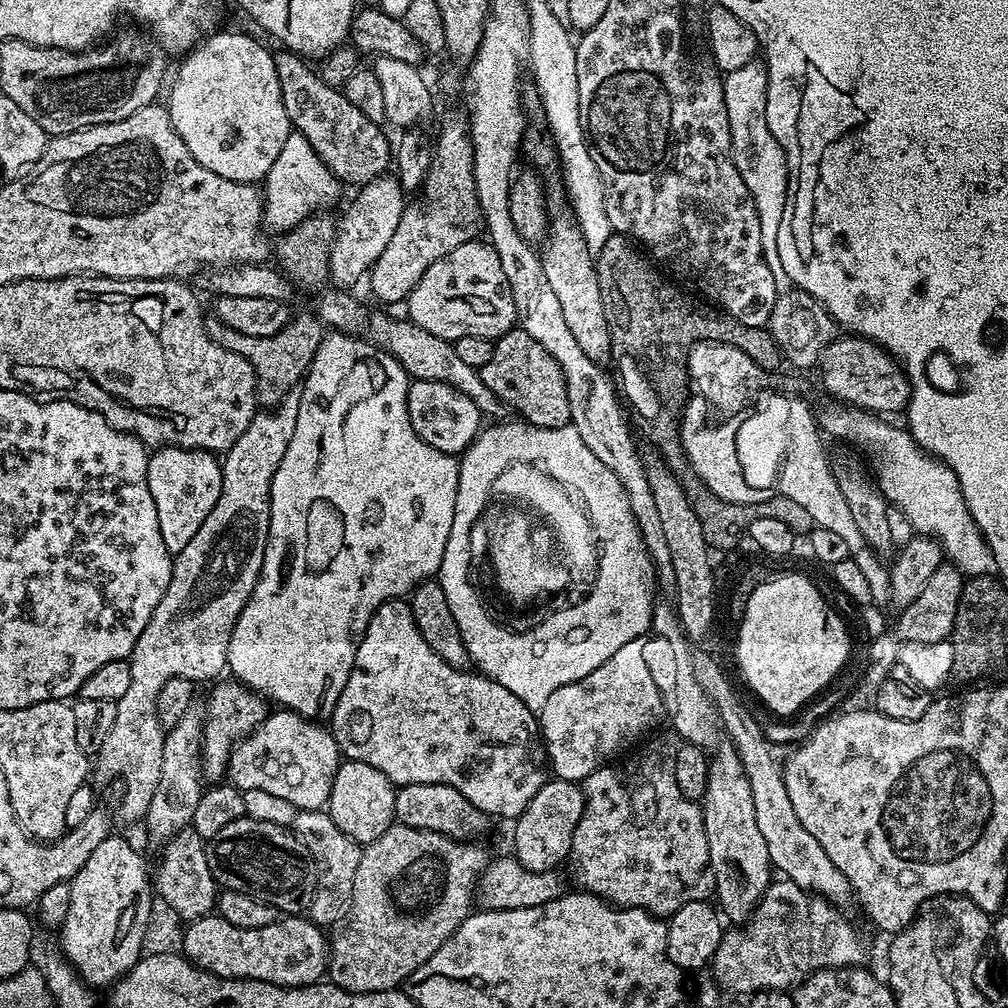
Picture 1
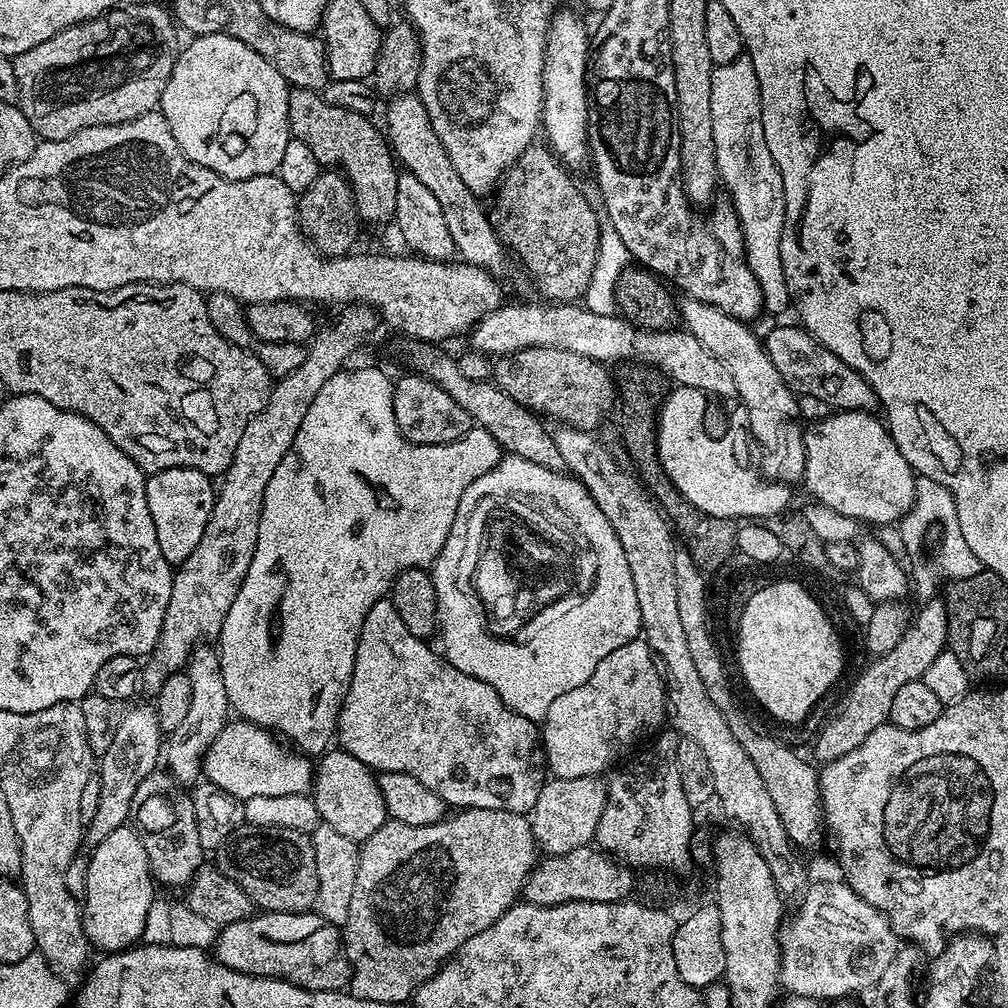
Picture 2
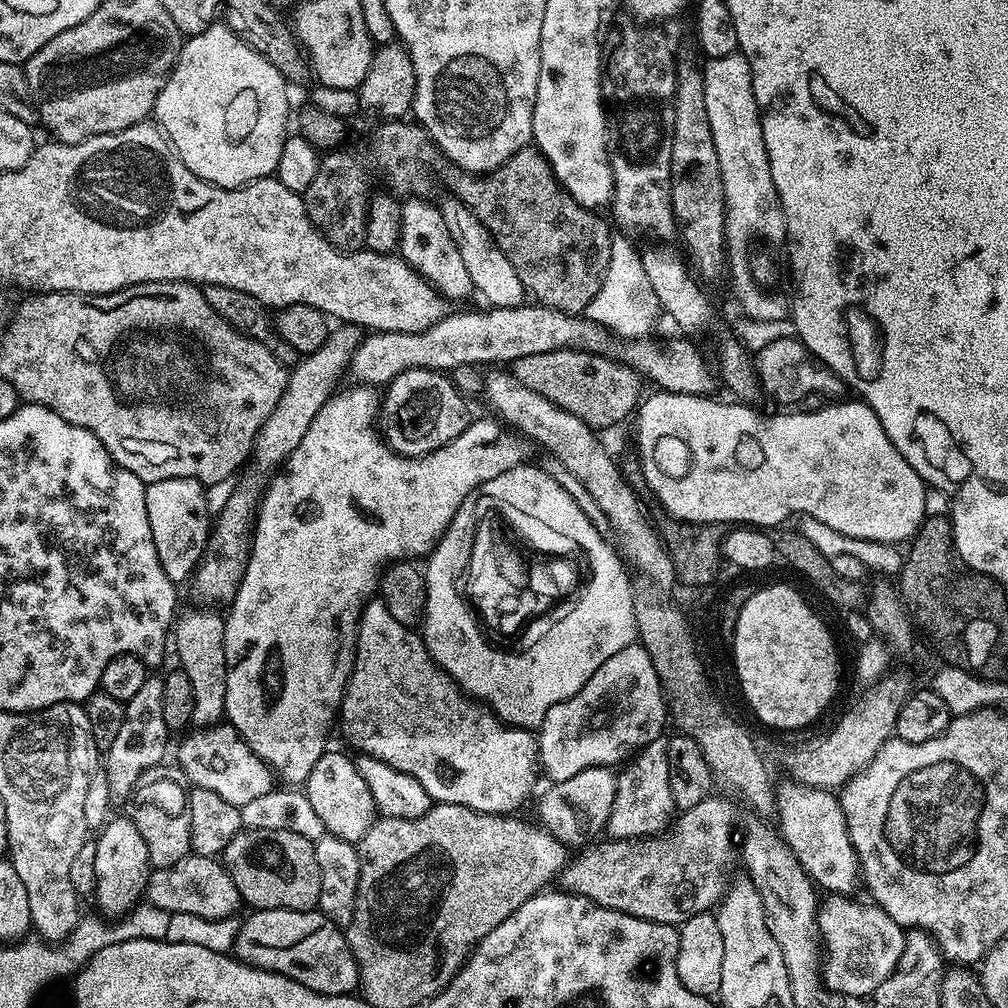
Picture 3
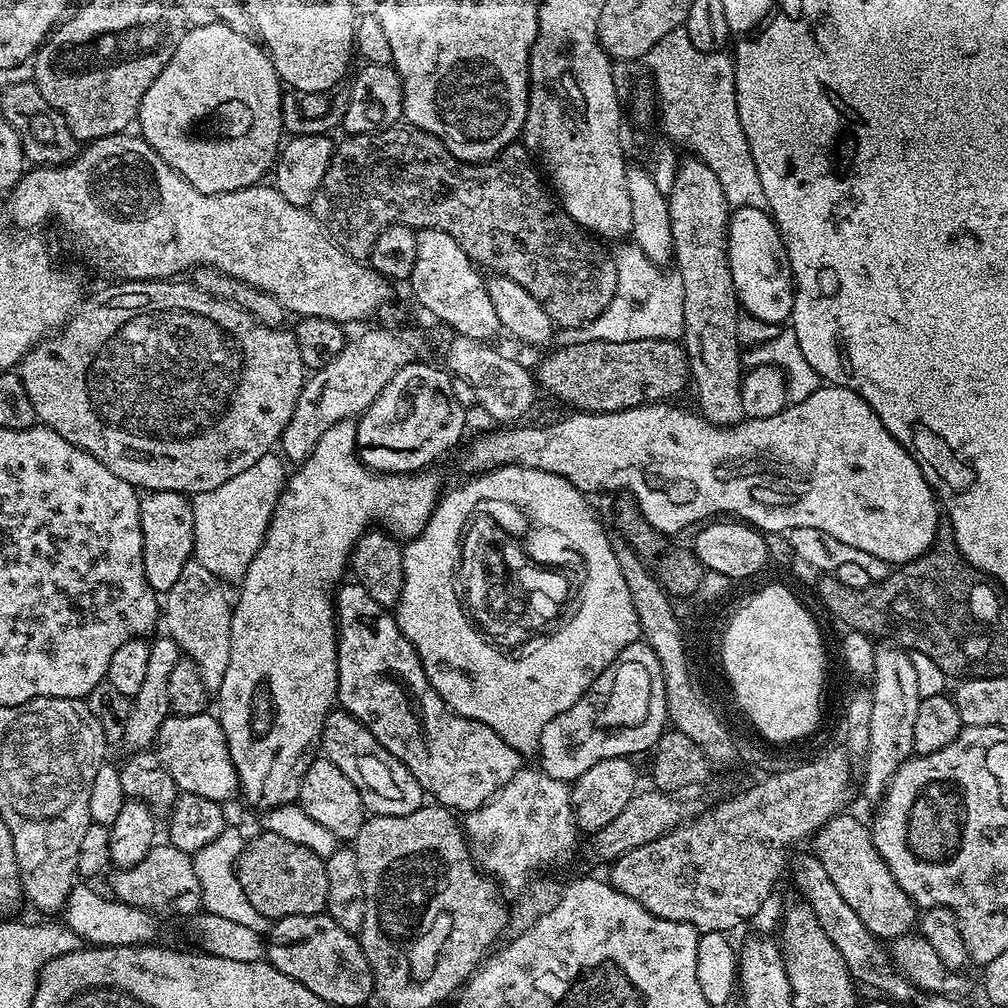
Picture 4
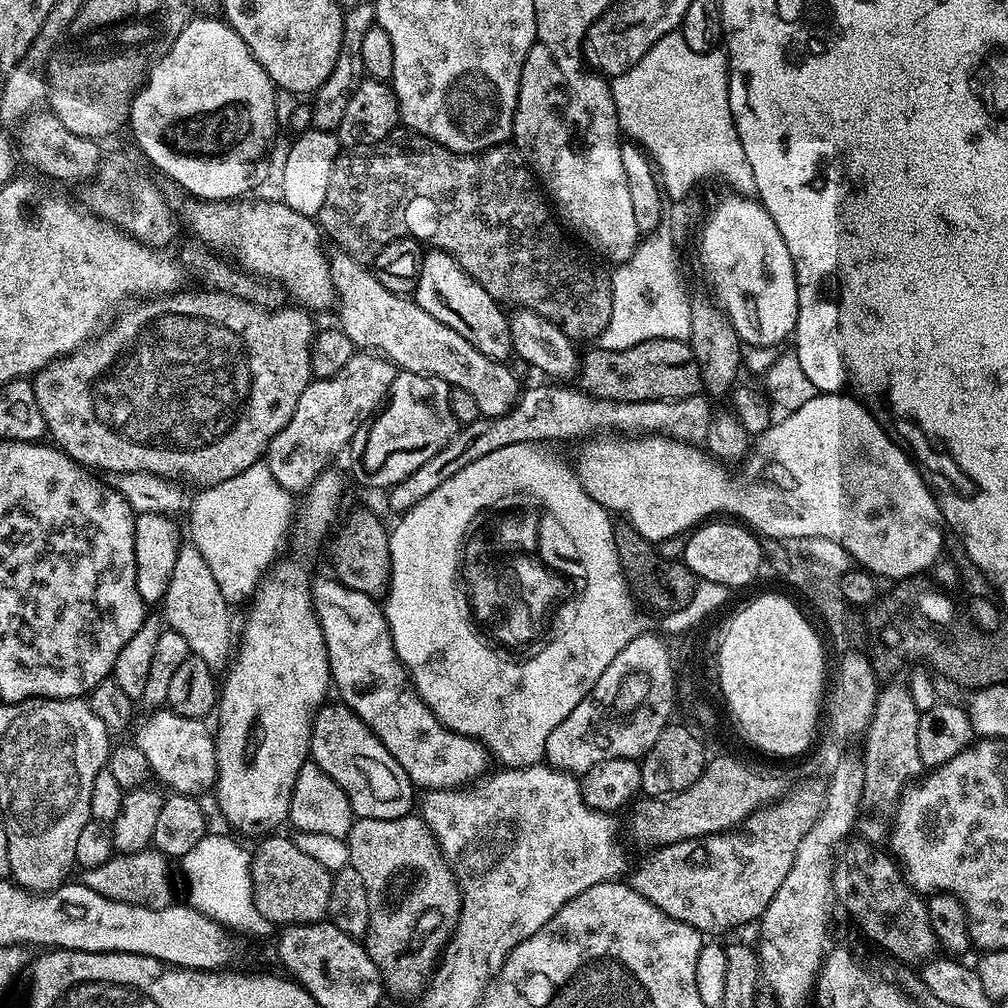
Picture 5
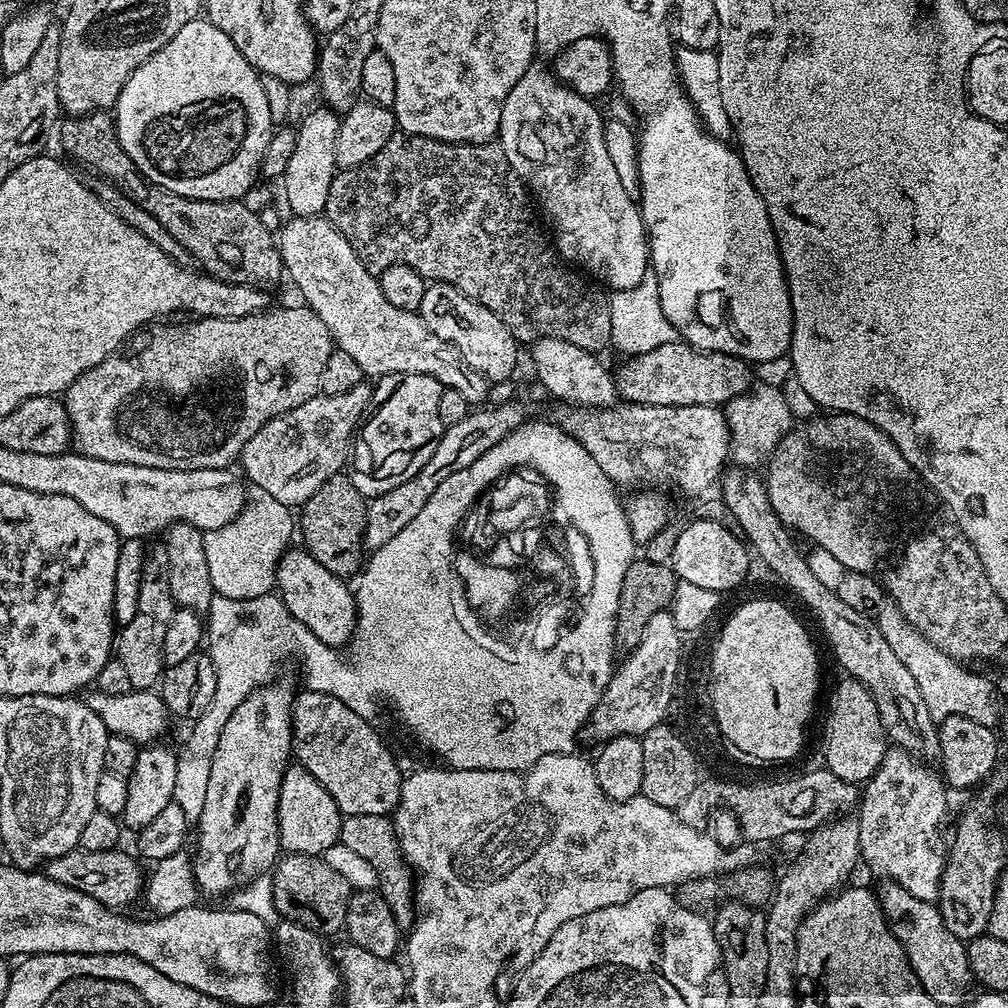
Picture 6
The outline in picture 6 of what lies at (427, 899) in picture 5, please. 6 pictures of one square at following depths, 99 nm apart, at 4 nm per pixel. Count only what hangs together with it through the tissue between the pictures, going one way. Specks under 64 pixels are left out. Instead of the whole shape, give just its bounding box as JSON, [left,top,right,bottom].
[339,814,414,926]

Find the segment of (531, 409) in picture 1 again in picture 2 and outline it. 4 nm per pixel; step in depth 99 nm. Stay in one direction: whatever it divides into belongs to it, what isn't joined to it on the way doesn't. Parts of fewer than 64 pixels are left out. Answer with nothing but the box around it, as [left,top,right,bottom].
[494,346,618,430]

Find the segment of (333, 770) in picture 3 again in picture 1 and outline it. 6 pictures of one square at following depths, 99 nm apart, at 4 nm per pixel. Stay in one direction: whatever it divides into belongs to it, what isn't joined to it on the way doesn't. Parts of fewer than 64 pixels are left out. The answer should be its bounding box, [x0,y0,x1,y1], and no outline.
[326,759,397,846]

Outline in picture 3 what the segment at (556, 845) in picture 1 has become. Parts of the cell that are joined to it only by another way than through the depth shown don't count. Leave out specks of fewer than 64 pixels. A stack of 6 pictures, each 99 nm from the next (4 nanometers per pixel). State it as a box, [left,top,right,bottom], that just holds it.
[543,766,617,846]

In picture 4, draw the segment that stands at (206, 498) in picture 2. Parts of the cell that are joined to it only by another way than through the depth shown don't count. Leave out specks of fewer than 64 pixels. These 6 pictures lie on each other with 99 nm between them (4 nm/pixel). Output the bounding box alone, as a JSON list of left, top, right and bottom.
[140,492,194,594]

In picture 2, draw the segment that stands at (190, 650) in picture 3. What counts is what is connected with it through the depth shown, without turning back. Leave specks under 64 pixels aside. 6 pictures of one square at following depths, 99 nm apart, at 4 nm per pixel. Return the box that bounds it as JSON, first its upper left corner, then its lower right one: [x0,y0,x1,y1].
[166,646,230,786]

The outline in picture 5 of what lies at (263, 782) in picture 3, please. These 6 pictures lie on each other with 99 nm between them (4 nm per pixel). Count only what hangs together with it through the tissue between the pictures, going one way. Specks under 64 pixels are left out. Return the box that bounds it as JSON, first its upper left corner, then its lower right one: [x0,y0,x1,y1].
[134,710,216,794]

